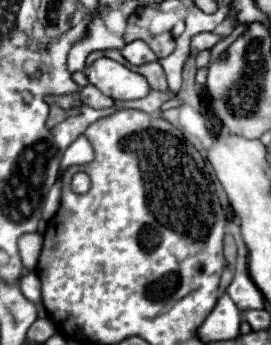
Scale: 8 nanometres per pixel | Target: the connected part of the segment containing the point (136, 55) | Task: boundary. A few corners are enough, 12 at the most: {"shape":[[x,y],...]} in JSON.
{"shape":[[143,40],[125,44],[121,54],[133,66],[157,60]]}

